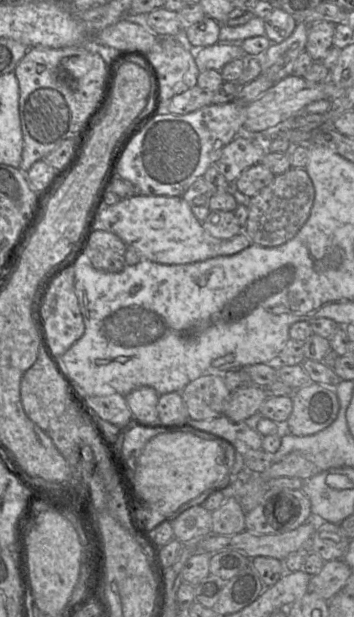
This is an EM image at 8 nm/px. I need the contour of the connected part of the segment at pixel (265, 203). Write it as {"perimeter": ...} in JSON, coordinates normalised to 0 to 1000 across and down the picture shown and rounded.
{"perimeter":[[[819,272],[780,284],[771,295],[709,319],[686,376],[712,395],[777,400],[828,387],[870,357],[890,321],[884,295],[859,272]]]}

